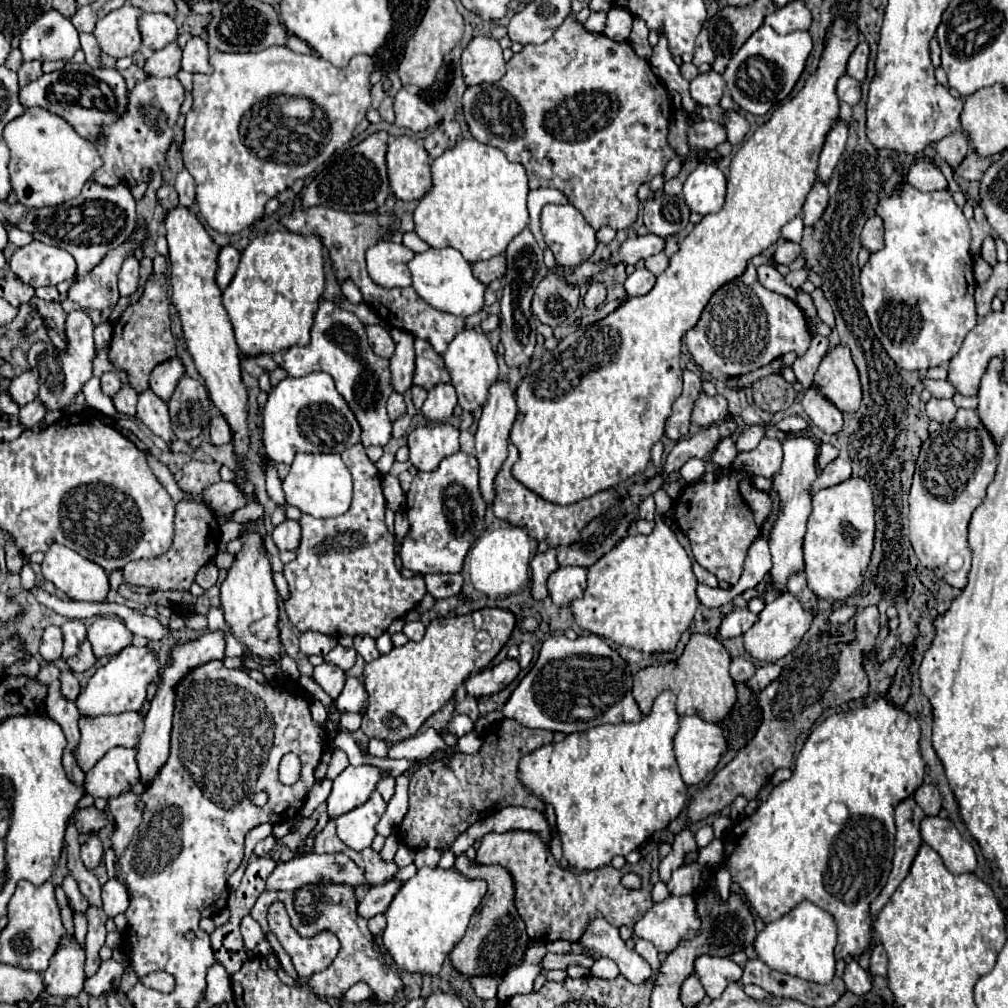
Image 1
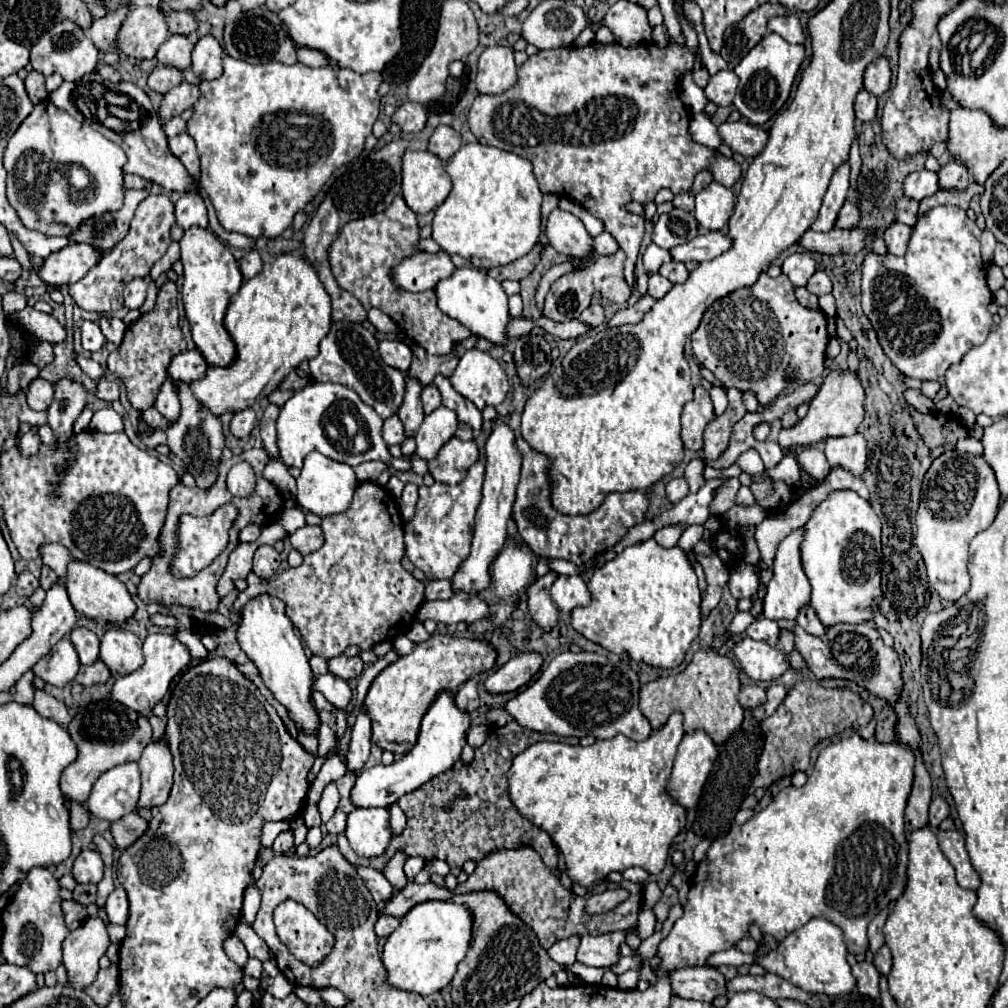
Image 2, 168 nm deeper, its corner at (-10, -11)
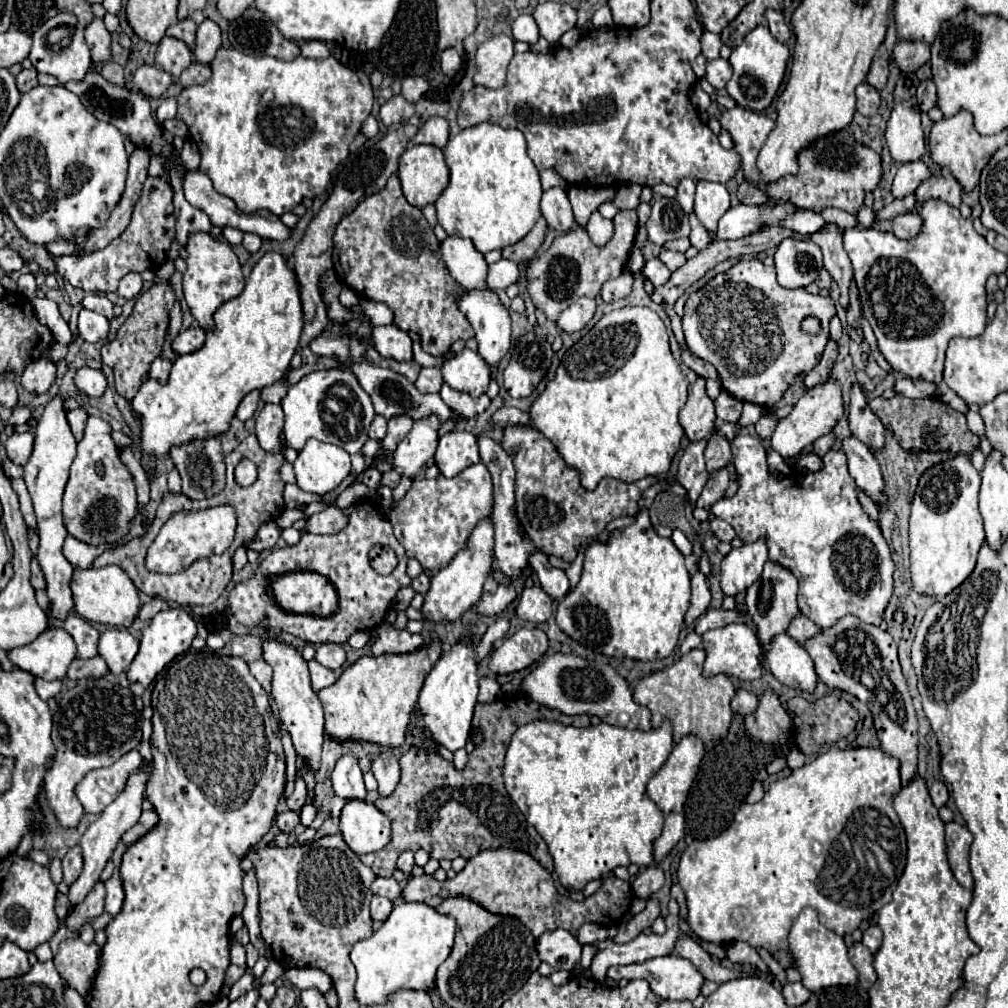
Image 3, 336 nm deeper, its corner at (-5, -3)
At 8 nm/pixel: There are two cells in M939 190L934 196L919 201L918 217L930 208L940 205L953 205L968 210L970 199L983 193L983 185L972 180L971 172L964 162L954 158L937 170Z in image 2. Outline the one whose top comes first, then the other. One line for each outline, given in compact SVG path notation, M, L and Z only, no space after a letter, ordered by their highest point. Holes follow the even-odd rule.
M954 158L937 170L939 177L939 189L965 190L971 185L971 172L964 165L964 162Z
M971 181L971 185L965 190L958 189L939 189L934 196L924 198L919 201L918 217L926 213L930 208L935 208L940 205L953 205L968 210L970 199L975 195L983 193L983 185L977 184L976 181Z

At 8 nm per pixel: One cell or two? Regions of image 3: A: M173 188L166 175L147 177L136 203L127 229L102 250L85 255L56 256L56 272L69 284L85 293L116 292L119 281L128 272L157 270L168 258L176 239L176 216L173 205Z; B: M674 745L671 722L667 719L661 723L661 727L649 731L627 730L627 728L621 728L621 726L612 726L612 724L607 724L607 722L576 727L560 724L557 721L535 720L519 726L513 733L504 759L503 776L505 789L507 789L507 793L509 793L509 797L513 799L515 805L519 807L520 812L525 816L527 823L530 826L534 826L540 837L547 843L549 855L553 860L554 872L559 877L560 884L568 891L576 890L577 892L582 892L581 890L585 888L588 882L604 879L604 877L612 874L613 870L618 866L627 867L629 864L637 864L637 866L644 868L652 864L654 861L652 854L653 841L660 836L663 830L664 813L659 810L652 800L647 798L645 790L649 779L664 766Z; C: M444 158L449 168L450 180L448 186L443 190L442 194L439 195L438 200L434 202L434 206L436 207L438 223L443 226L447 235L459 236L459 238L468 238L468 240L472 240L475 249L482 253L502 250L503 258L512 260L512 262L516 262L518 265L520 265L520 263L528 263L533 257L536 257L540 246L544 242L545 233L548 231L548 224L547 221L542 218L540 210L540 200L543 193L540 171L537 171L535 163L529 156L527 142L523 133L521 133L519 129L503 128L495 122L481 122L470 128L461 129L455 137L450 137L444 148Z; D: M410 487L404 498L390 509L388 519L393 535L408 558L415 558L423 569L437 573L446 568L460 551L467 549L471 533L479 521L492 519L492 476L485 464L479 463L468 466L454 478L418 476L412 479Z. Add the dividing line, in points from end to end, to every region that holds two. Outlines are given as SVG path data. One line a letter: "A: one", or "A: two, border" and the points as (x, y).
A: one
B: one
C: two, border (541, 218), (521, 239), (508, 245), (502, 251)
D: one

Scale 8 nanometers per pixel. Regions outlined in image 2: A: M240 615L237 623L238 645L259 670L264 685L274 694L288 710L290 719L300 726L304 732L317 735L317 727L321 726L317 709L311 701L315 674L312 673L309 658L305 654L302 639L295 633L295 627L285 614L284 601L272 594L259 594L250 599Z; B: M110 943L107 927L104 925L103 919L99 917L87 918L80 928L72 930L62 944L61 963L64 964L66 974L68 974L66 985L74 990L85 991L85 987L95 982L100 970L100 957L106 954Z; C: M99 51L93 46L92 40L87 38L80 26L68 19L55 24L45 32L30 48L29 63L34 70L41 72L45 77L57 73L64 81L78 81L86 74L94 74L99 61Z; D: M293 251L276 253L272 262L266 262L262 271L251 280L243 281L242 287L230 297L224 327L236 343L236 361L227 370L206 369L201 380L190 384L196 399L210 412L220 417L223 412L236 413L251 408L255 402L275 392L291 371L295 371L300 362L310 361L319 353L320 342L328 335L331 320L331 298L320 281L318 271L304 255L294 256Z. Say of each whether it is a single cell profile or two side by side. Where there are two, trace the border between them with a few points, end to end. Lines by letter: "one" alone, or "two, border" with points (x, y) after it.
A: one
B: one
C: one
D: one

